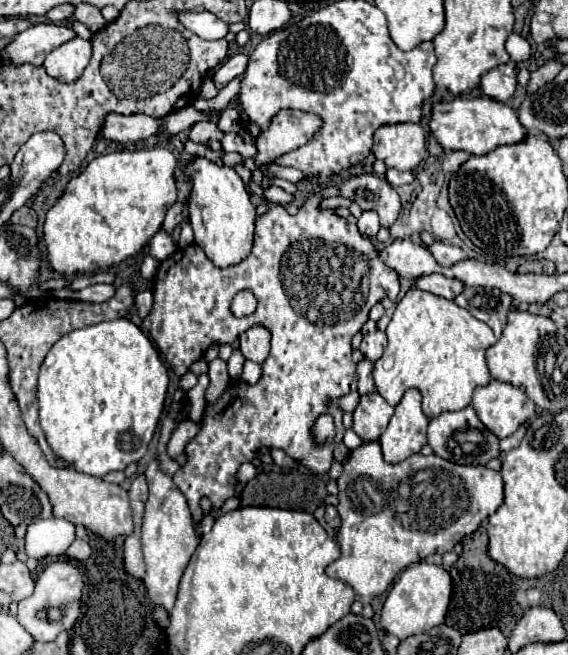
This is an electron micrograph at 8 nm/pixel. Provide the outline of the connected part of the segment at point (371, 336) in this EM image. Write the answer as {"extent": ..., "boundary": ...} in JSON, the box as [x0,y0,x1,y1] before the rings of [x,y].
{"extent":[359,330,387,362],"boundary":[[[375,330],[375,332],[367,332],[367,334],[363,336],[363,342],[361,342],[359,350],[363,352],[365,358],[369,358],[369,360],[375,362],[375,360],[381,358],[385,346],[387,346],[387,336],[385,336],[385,332]]]}

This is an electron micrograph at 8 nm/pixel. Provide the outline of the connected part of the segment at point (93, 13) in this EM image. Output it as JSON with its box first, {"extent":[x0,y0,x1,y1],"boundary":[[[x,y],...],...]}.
{"extent":[67,4,109,34],"boundary":[[[77,4],[75,12],[67,18],[71,24],[73,22],[83,22],[93,34],[101,28],[105,28],[109,22],[105,22],[105,18],[101,16],[101,12],[97,8],[93,8],[91,4]]]}

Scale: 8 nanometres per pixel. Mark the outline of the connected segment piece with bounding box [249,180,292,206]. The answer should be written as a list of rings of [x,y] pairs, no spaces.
[[[252,180],[250,181],[250,189],[254,194],[259,195],[265,201],[267,200],[270,204],[286,205],[291,203],[292,195],[283,191],[283,189],[277,186],[270,186],[268,189],[263,190],[256,185]]]

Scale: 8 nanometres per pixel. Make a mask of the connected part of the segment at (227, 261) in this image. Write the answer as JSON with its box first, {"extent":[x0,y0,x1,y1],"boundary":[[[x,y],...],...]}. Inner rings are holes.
{"extent":[187,156,257,268],"boundary":[[[197,156],[187,172],[193,180],[193,190],[189,196],[189,224],[195,232],[195,242],[205,250],[207,258],[219,268],[229,268],[245,260],[253,248],[257,212],[251,204],[249,192],[231,166],[217,166],[207,158]]]}

